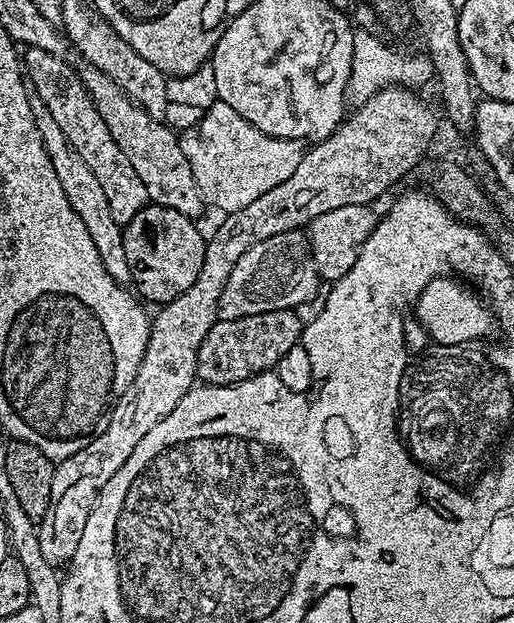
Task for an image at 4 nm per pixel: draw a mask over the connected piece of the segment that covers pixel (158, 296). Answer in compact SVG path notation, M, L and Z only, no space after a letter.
M148 205L143 211L136 213L136 217L132 217L130 223L125 224L122 232L124 253L127 254L133 286L143 300L151 299L152 302L158 303L157 305L165 305L176 297L180 297L180 293L184 293L190 288L192 281L196 281L196 277L204 265L207 240L204 235L202 239L198 227L194 223L197 222L191 216L180 213L176 209Z

